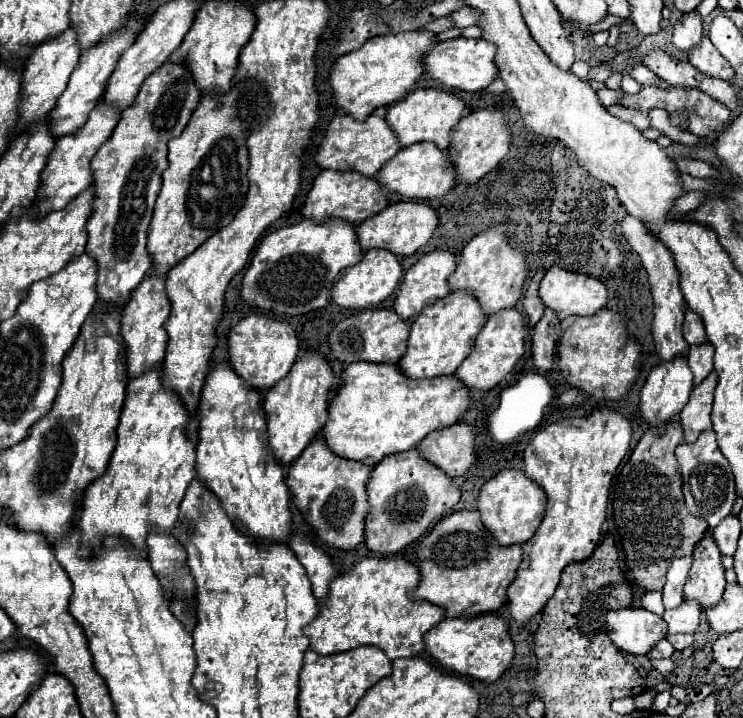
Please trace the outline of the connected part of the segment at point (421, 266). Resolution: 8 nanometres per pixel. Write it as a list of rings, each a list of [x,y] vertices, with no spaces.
[[[432,251],[424,257],[420,257],[416,261],[416,265],[412,265],[406,271],[406,275],[402,277],[402,283],[396,291],[396,301],[394,301],[396,315],[400,315],[400,319],[404,319],[404,321],[412,321],[418,317],[418,313],[424,307],[434,305],[438,299],[442,299],[446,293],[450,293],[450,287],[446,287],[446,279],[454,273],[454,263],[456,263],[456,257],[446,251]]]

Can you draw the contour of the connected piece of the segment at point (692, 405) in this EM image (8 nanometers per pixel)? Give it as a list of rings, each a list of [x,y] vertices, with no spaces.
[[[712,371],[698,387],[694,387],[690,401],[680,411],[678,419],[684,429],[684,441],[696,443],[698,435],[712,429],[710,413],[712,413],[712,399],[716,389],[716,373]]]

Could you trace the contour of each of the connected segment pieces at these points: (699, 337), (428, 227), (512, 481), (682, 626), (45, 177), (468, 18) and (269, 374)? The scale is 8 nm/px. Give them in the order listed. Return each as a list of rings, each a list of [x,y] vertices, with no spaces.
[[[692,309],[686,311],[686,319],[684,319],[684,339],[690,345],[708,343],[708,337],[706,337],[706,331],[704,331],[704,323],[702,323],[700,315],[696,315]]]
[[[396,201],[396,203],[390,203],[378,215],[362,221],[356,227],[356,235],[358,235],[360,247],[364,251],[376,247],[376,249],[388,249],[394,255],[408,257],[408,255],[416,253],[422,245],[428,243],[428,239],[432,237],[432,233],[436,229],[436,223],[438,223],[438,217],[428,205],[416,203],[416,201]]]
[[[518,469],[500,471],[496,477],[492,477],[482,485],[478,495],[480,519],[486,525],[486,529],[492,533],[492,537],[504,547],[522,545],[528,539],[532,539],[534,531],[542,521],[544,509],[546,509],[546,497],[542,495],[542,489],[534,485],[532,479],[526,479]]]
[[[684,601],[680,607],[664,611],[662,619],[668,623],[668,635],[672,633],[694,633],[700,623],[700,607],[694,601]]]
[[[104,101],[96,105],[96,109],[90,113],[86,125],[78,129],[76,133],[64,135],[56,141],[54,149],[48,155],[48,163],[40,175],[40,189],[38,189],[38,215],[46,215],[58,209],[64,209],[74,197],[78,197],[82,191],[86,191],[92,183],[92,171],[90,161],[96,155],[98,147],[106,141],[106,137],[112,135],[116,123],[118,123],[118,109],[106,105]]]
[[[462,7],[460,11],[450,13],[450,19],[454,21],[454,25],[456,25],[458,29],[464,29],[464,27],[470,27],[470,25],[476,25],[476,23],[478,23],[478,15],[476,15],[476,11],[470,9],[470,7]]]
[[[252,313],[242,319],[228,335],[228,357],[230,365],[250,387],[268,389],[280,379],[284,379],[298,355],[300,341],[290,323],[282,319],[264,317],[260,313]]]

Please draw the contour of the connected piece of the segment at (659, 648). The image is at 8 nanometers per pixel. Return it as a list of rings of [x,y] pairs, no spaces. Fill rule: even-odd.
[[[662,639],[646,653],[646,657],[648,659],[664,659],[664,657],[672,657],[672,653],[674,653],[674,647],[666,639]]]

